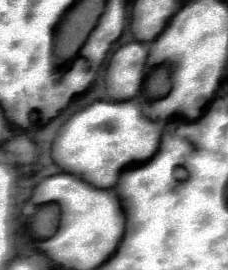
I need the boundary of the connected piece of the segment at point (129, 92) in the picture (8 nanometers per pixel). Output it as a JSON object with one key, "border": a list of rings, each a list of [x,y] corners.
{"border":[[[131,41],[121,45],[109,59],[105,85],[109,99],[133,99],[143,83],[149,43]]]}

